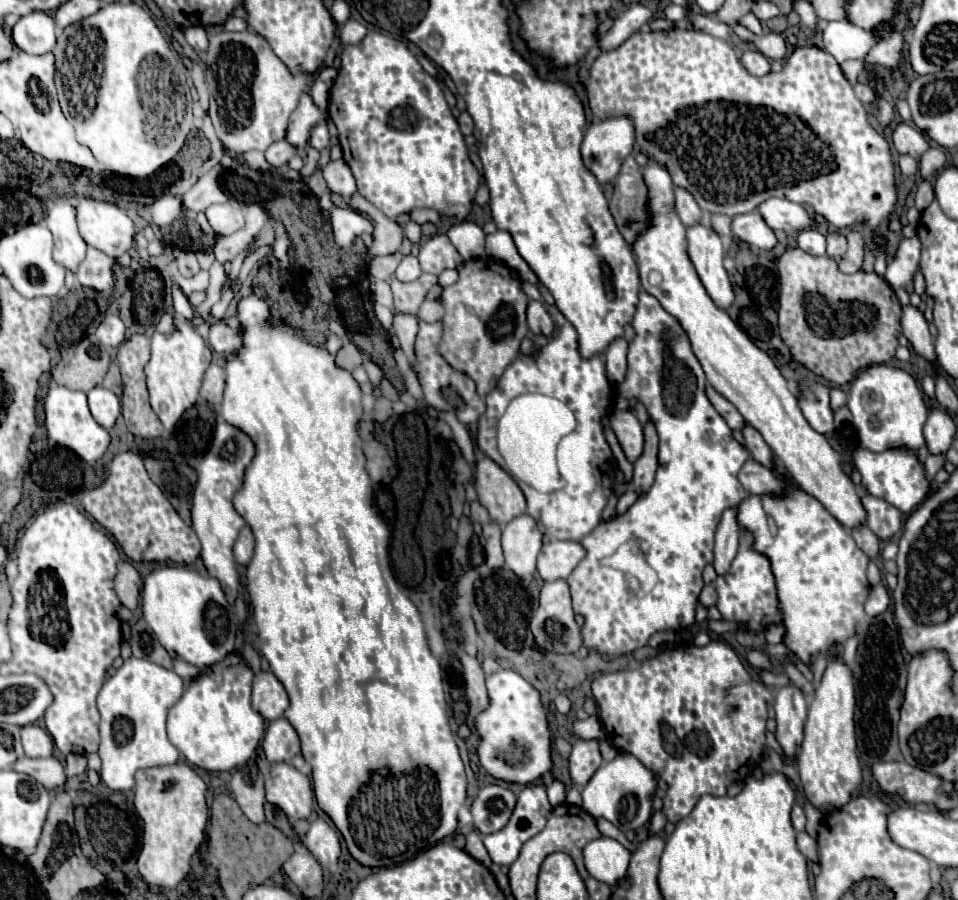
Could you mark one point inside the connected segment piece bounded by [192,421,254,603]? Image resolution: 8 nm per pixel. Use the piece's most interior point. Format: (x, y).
(220, 473)

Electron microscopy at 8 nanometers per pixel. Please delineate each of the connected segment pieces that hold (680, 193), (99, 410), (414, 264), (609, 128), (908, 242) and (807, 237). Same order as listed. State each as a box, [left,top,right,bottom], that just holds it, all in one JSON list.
[[674,185,702,225],[88,387,120,429],[396,255,422,283],[582,115,636,183],[886,235,920,289],[798,229,826,257]]

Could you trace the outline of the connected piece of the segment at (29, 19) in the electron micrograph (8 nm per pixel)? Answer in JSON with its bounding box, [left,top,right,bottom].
[12,11,56,55]

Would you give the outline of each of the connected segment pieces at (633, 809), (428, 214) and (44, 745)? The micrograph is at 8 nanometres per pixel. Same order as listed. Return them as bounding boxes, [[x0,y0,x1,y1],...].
[[582,753,658,831],[408,209,440,225],[22,725,54,757]]

